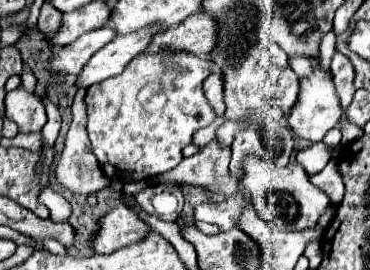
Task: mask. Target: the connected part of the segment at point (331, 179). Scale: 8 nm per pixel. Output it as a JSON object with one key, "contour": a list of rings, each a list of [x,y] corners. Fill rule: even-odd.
{"contour":[[[334,159],[320,173],[310,177],[310,181],[318,189],[328,193],[332,205],[338,205],[342,201],[342,197],[344,197],[344,181],[342,181],[342,175],[338,173],[338,163]]]}

